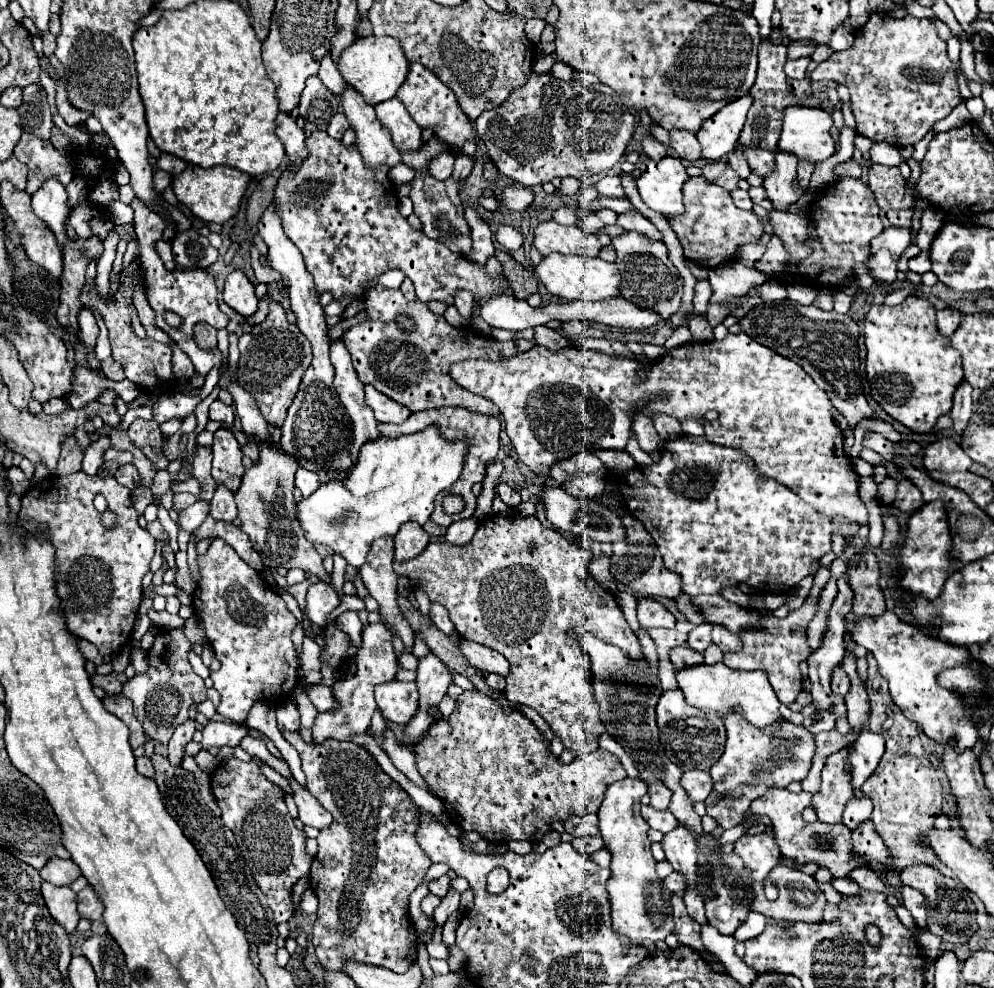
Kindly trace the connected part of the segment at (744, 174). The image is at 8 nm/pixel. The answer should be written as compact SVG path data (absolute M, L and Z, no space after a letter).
M739 148L728 154L728 163L742 179L746 179L751 173L748 162Z

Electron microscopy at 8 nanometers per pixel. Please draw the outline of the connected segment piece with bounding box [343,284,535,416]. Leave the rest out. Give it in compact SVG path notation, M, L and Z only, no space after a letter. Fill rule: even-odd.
M381 284L375 286L369 296L365 296L365 304L369 320L349 328L343 334L345 346L353 358L353 368L361 376L361 382L373 384L379 392L407 406L411 412L443 406L465 406L481 414L499 416L499 408L491 400L455 384L449 376L449 366L471 358L483 358L491 362L509 360L535 346L535 340L497 342L491 338L485 340L481 334L475 336L473 332L453 328L443 316L433 314L427 302L409 302L401 290L391 290ZM463 336L469 336L469 342L461 342Z

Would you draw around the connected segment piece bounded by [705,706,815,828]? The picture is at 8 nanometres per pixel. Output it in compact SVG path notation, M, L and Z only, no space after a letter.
M739 706L727 712L723 722L727 728L727 744L721 760L717 760L709 772L713 778L713 792L705 802L711 818L723 828L733 828L743 822L751 802L769 788L787 788L791 782L801 782L807 776L815 756L815 736L803 724L793 724L785 718L769 728L757 728L743 718Z

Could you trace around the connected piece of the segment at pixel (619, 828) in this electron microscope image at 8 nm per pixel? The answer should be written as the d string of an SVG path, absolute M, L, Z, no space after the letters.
M623 778L613 782L605 800L599 808L599 830L605 840L605 846L613 854L611 872L613 876L607 882L607 892L611 896L611 916L613 930L619 936L629 938L637 948L645 948L645 942L661 942L673 934L673 908L669 904L669 892L659 886L659 876L655 872L655 858L651 854L651 842L647 840L649 824L641 816L641 798L647 794L647 782L639 778Z

